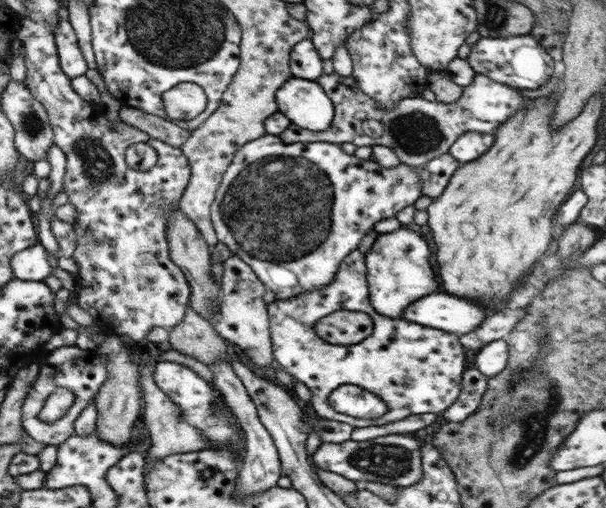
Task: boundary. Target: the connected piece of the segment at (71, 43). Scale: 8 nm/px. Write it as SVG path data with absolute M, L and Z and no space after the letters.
M60 17L55 31L55 44L57 45L60 67L70 79L77 78L87 72L88 64L82 55L78 38L68 19Z

